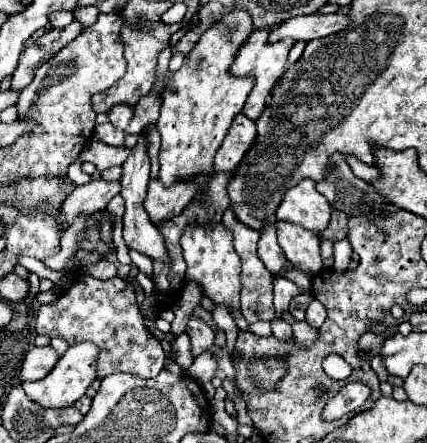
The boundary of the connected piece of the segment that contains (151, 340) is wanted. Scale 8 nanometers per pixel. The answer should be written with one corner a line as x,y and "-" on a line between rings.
76,275
74,283
64,287
60,299
40,306
36,317
36,333
48,337
64,337
70,345
92,341
100,347
98,373
106,377
116,371
140,377
156,377
164,369
164,351
160,341
146,331
132,285
114,277
100,281
88,275

